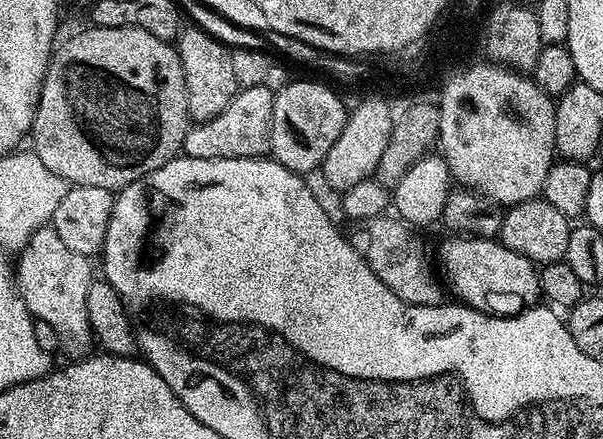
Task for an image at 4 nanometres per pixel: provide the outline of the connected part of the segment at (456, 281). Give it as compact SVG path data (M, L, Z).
M453 234L441 244L437 256L441 259L443 284L446 289L454 292L456 299L467 308L474 308L476 312L488 312L490 316L518 316L526 308L532 308L542 299L541 277L538 265L532 260L523 258L523 254L515 254L503 246L500 239L484 236L462 236Z

